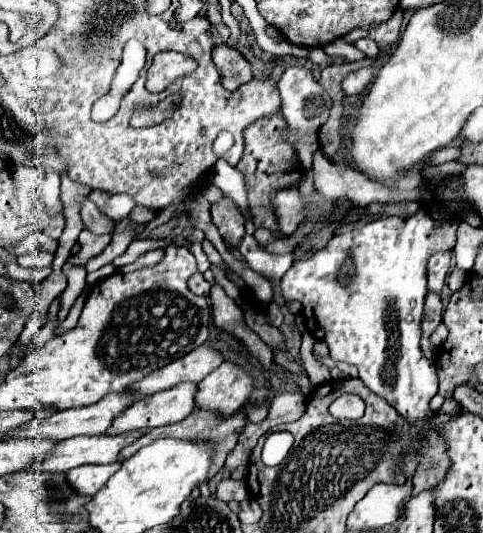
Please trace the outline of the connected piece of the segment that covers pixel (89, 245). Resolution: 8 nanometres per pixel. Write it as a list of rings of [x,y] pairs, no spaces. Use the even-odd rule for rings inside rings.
[[[83,229],[79,241],[81,241],[81,251],[69,259],[73,265],[85,265],[93,255],[99,255],[109,245],[111,235],[93,235],[91,231]]]

